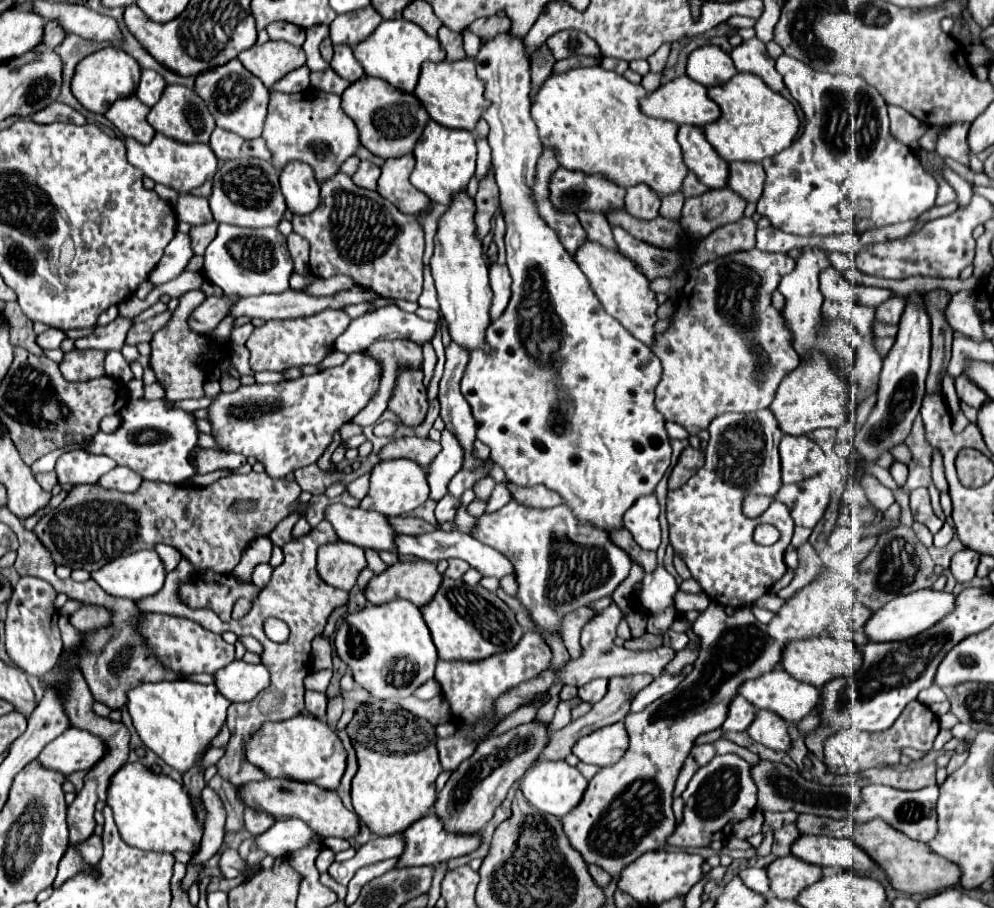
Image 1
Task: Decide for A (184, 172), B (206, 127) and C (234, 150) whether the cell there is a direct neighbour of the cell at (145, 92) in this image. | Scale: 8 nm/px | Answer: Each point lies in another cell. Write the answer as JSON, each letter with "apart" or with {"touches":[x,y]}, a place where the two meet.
{"A":"apart","B":{"touches":[160,97]},"C":"apart"}

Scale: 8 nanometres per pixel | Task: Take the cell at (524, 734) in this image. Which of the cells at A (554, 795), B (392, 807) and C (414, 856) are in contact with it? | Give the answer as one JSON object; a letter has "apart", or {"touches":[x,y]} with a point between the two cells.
{"A":{"touches":[526,772]},"B":{"touches":[434,802]},"C":{"touches":[449,831]}}

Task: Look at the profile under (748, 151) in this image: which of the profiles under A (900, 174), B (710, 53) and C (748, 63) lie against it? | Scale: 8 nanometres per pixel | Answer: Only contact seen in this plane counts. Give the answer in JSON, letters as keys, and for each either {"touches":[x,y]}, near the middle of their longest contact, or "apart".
{"A":{"touches":[777,154]},"B":{"touches":[724,82]},"C":{"touches":[760,78]}}

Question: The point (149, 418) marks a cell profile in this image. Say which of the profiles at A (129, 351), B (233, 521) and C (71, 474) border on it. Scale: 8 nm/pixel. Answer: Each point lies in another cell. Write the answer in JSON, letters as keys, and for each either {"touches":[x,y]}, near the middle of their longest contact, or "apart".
{"A":"apart","B":{"touches":[164,482]},"C":{"touches":[101,455]}}

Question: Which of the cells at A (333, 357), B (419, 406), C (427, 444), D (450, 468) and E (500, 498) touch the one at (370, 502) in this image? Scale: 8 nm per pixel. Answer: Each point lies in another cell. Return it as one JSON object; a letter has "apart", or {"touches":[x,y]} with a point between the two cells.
{"A":"apart","B":"apart","C":{"touches":[406,459]},"D":{"touches":[427,483]},"E":"apart"}

